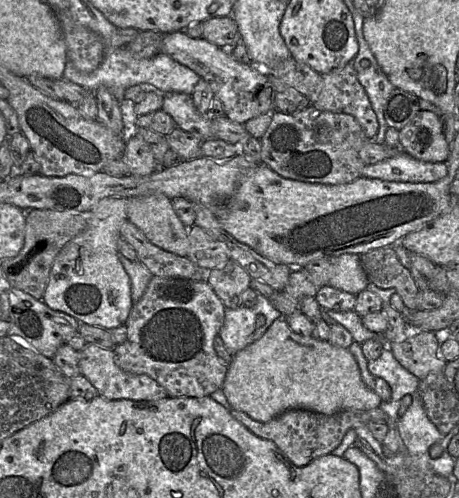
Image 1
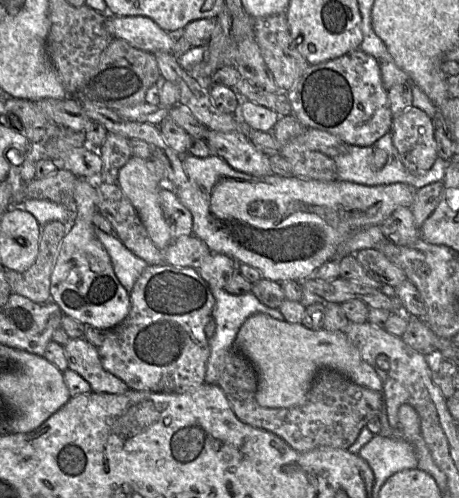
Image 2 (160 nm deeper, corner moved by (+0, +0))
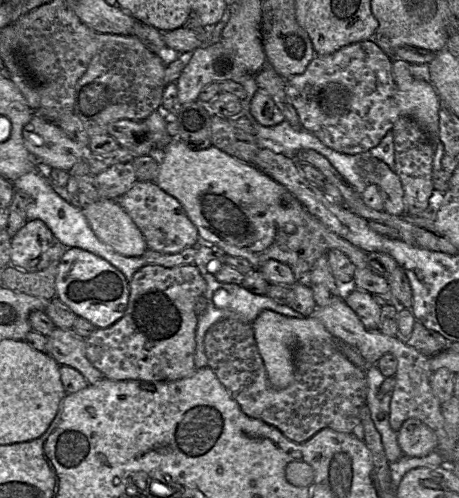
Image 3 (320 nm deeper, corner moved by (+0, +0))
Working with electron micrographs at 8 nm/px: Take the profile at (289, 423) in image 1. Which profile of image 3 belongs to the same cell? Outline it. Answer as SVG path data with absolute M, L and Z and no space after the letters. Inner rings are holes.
M225 319L214 323L206 332L205 335L205 353L208 359L208 366L216 374L219 381L230 392L234 400L239 404L241 410L250 418L261 420L269 425L278 428L283 435L291 441L296 443L304 443L313 437L317 432L322 429L329 428L337 432L352 433L353 429L362 424L361 412L367 406L368 383L366 377L366 370L360 369L351 363L345 355L339 350L335 343L328 343L325 341L311 340L308 342L300 343L293 349L293 363L294 363L294 381L285 389L275 389L268 381L266 369L263 359L258 351L252 323L242 323L237 320Z

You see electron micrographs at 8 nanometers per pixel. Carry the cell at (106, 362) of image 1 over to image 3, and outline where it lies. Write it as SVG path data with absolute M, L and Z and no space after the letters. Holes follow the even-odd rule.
M56 327L47 339L45 353L54 358L60 366L73 367L85 377L89 385L104 379L104 375L86 357L85 339L72 328Z

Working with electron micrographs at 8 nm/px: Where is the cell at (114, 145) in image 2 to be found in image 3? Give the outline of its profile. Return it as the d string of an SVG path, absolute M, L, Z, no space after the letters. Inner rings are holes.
M131 162L112 165L95 176L102 198L117 200L137 182Z

